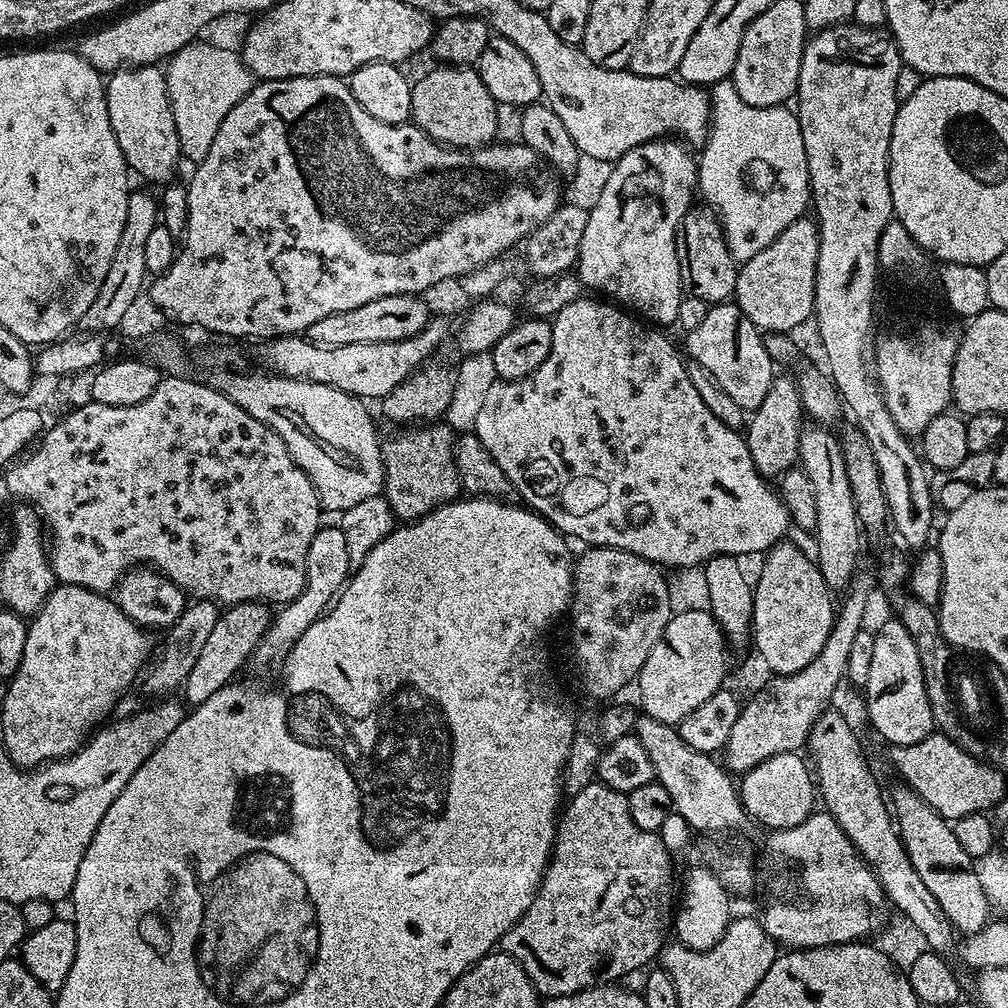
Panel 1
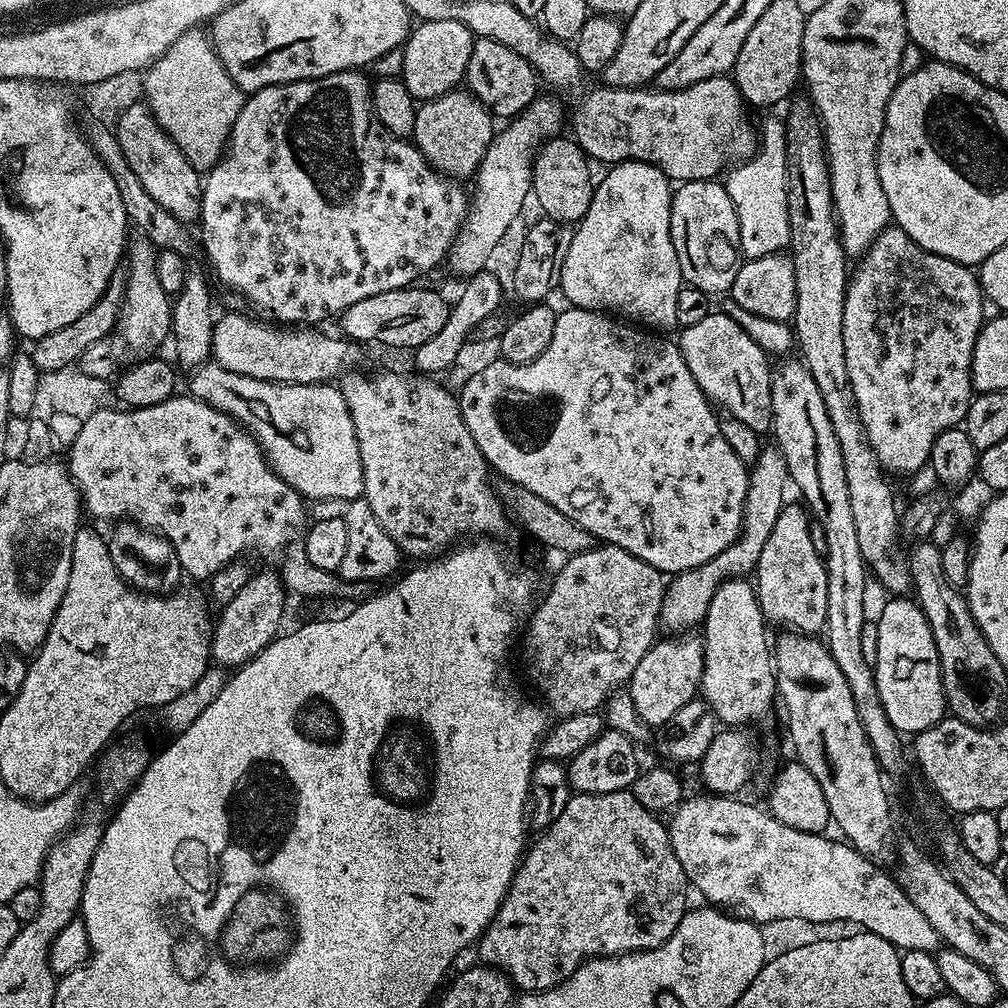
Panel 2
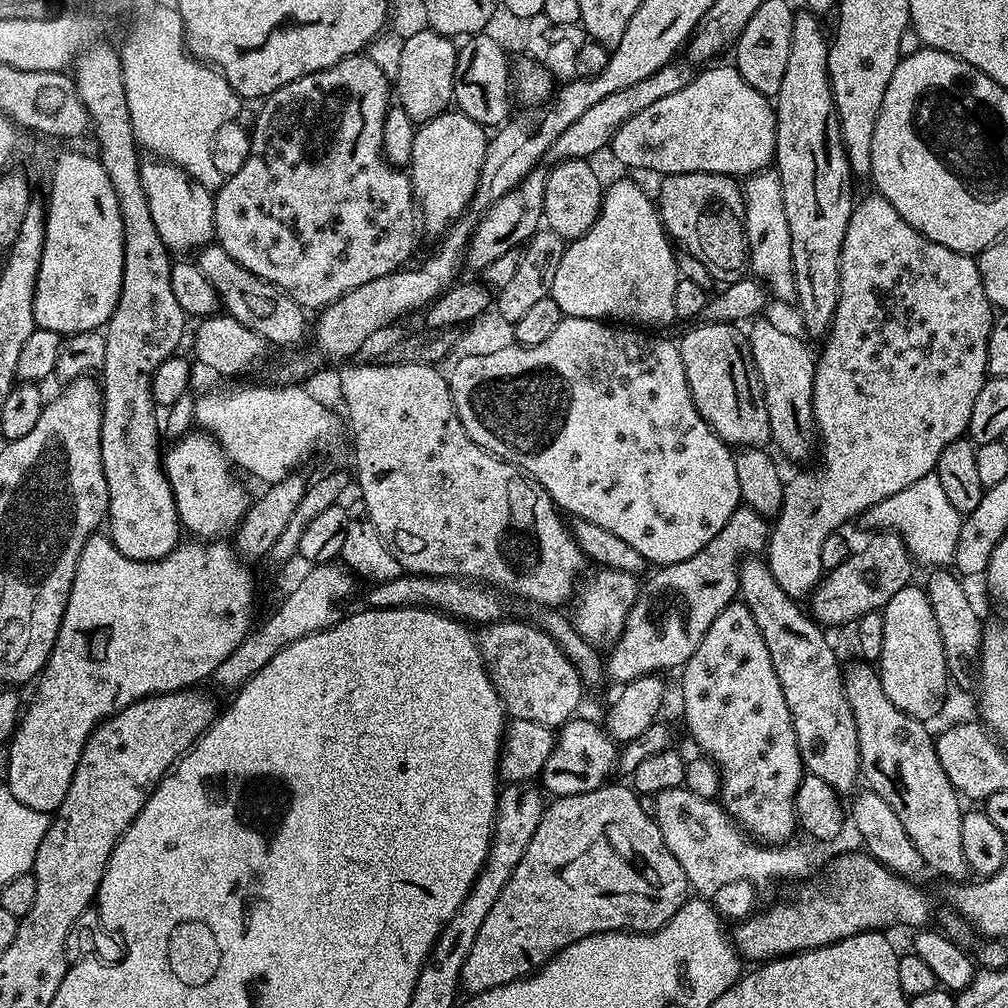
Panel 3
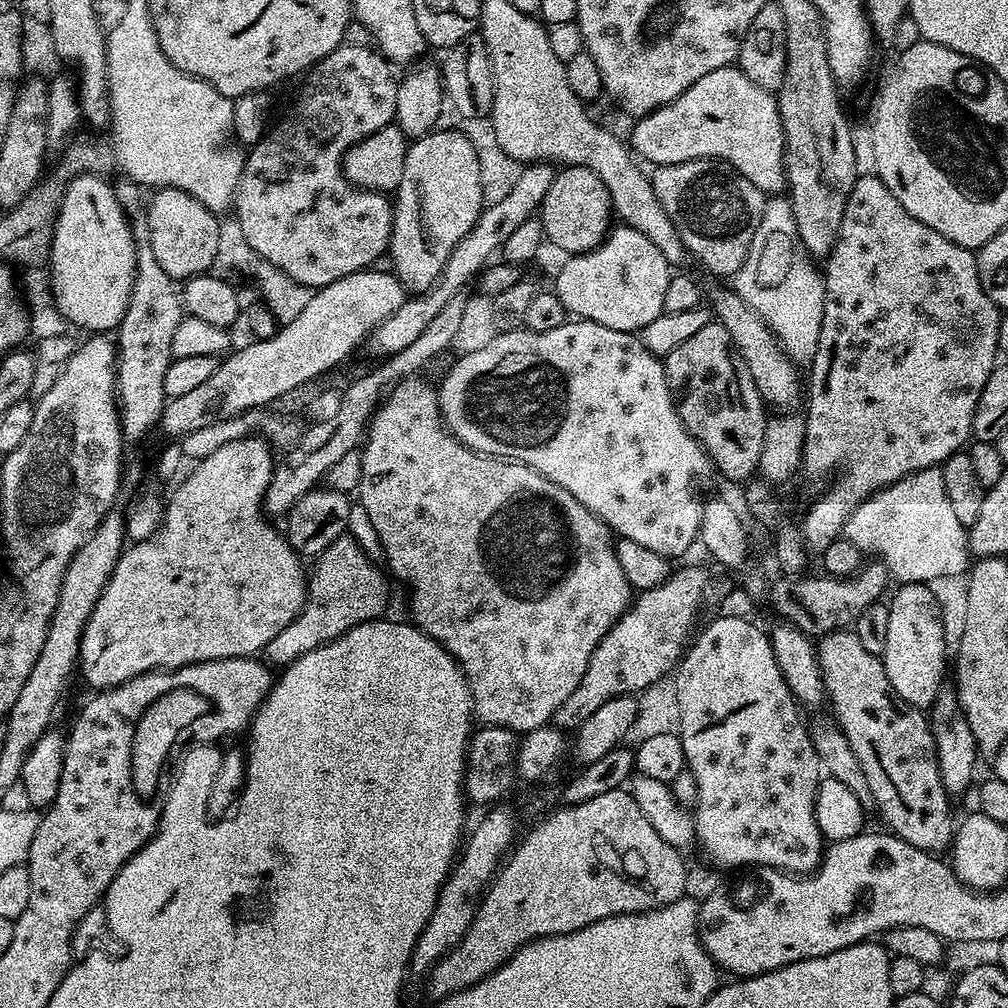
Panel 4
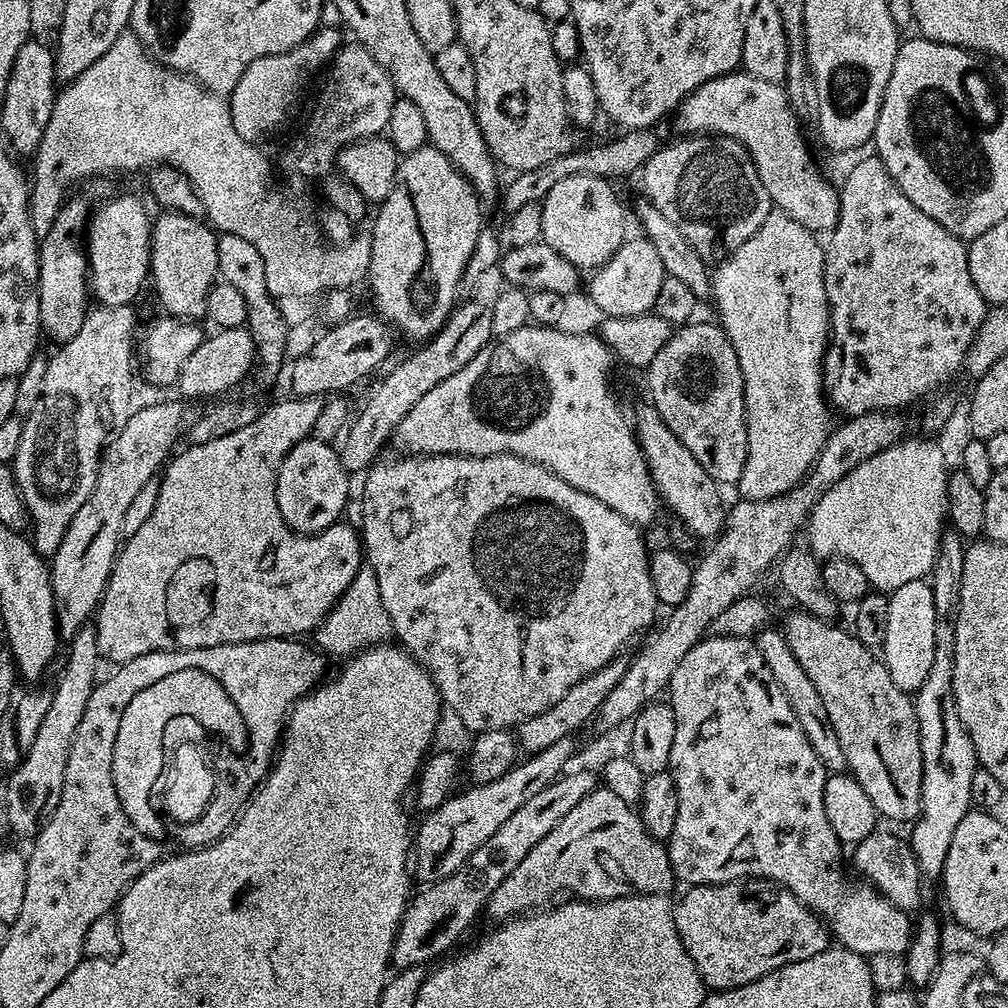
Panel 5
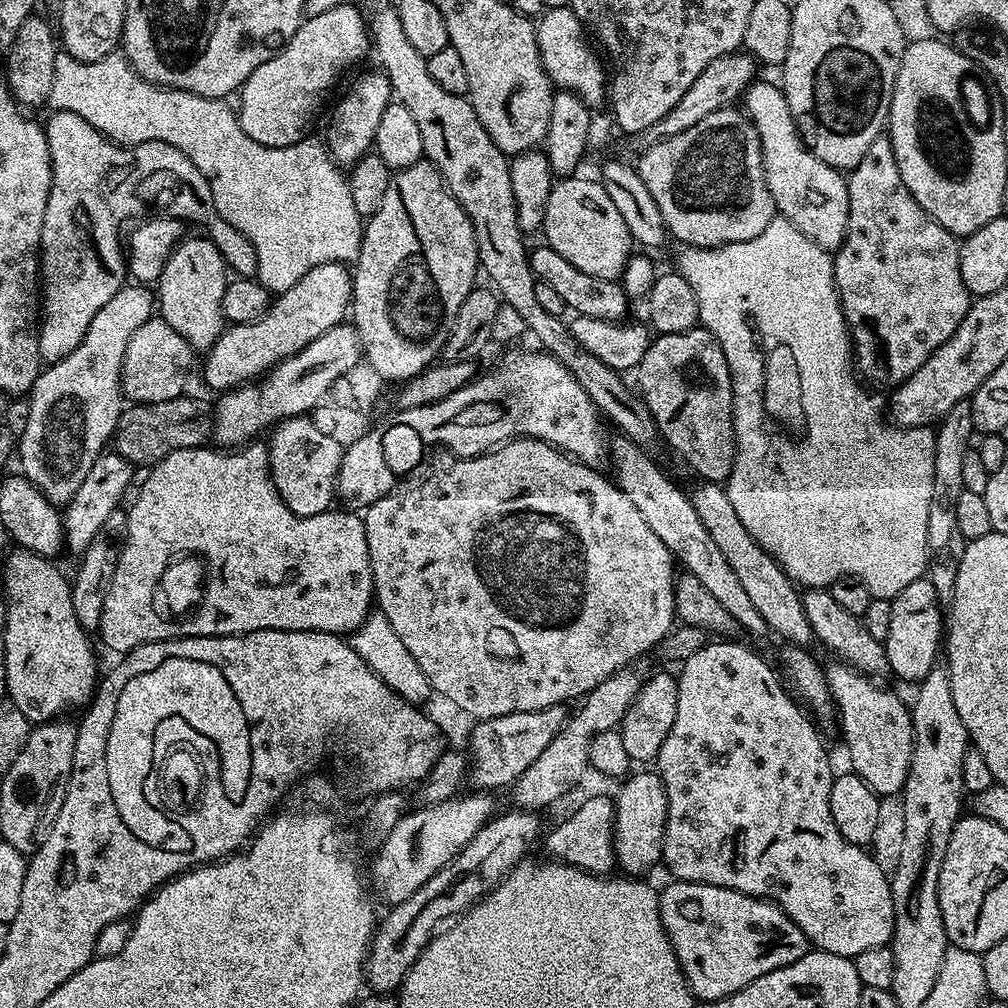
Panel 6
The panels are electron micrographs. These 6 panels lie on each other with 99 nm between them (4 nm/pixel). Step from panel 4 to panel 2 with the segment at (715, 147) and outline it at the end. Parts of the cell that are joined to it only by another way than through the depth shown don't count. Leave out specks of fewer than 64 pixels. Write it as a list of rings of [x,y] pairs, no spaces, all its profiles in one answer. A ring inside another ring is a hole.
[[[715,76],[714,78],[706,78],[706,82],[698,82],[689,88],[682,90],[674,90],[673,92],[662,92],[653,90],[648,86],[641,86],[638,88],[611,88],[607,86],[600,86],[600,88],[592,88],[580,101],[576,104],[576,109],[571,109],[570,112],[570,128],[574,133],[574,139],[579,144],[584,155],[591,158],[593,161],[601,160],[604,166],[611,166],[620,164],[623,160],[637,160],[638,162],[646,162],[652,164],[655,168],[661,168],[665,176],[672,182],[683,182],[685,180],[710,180],[719,177],[729,166],[735,166],[745,160],[751,158],[758,147],[758,132],[752,124],[748,121],[749,109],[746,107],[742,94],[738,90],[736,81],[728,76]]]

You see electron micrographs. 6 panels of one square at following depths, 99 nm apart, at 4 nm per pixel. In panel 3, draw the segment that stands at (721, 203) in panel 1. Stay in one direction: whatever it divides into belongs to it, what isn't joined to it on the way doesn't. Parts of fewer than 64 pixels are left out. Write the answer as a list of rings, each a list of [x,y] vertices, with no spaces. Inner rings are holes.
[[[775,170],[755,173],[747,177],[742,191],[746,210],[748,262],[751,275],[763,282],[773,297],[795,297],[796,287],[794,286],[792,255],[790,254],[790,226],[786,226],[786,210],[782,206],[780,175]]]

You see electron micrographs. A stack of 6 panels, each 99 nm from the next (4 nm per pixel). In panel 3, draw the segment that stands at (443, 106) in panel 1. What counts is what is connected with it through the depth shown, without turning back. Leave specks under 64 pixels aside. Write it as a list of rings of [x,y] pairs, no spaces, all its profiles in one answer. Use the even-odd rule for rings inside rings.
[[[459,110],[446,111],[417,127],[410,179],[412,198],[423,231],[425,228],[428,232],[447,233],[463,217],[460,215],[463,214],[464,207],[475,201],[489,139],[489,133],[481,124],[466,118],[466,114]]]

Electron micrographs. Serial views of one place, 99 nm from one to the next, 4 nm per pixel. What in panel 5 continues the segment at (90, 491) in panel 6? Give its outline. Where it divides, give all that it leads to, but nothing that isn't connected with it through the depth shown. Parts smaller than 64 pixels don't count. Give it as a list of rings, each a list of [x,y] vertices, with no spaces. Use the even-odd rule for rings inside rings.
[[[175,399],[148,404],[145,408],[137,407],[130,419],[108,441],[100,458],[94,490],[90,498],[82,502],[82,510],[74,514],[74,522],[66,526],[66,534],[62,534],[58,550],[50,557],[56,631],[61,637],[75,636],[99,608],[104,587],[108,585],[112,567],[122,547],[122,518],[126,518],[126,510],[138,490],[142,490],[142,486],[146,486],[146,482],[154,479],[165,467],[180,435],[183,432],[185,435],[189,405],[183,399]]]

